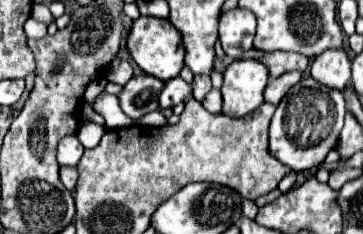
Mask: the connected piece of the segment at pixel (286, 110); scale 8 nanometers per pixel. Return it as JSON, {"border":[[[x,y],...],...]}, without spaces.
{"border":[[[303,76],[279,102],[271,126],[269,126],[269,152],[279,162],[295,172],[311,170],[323,164],[325,156],[337,146],[339,132],[343,128],[345,100],[337,90],[323,88],[311,76]]]}

